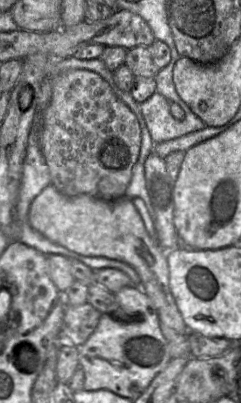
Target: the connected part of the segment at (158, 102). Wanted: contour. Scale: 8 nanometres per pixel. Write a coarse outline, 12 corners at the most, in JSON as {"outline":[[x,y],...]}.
{"outline":[[158,92],[140,103],[154,145],[202,130],[189,106],[183,120]]}

